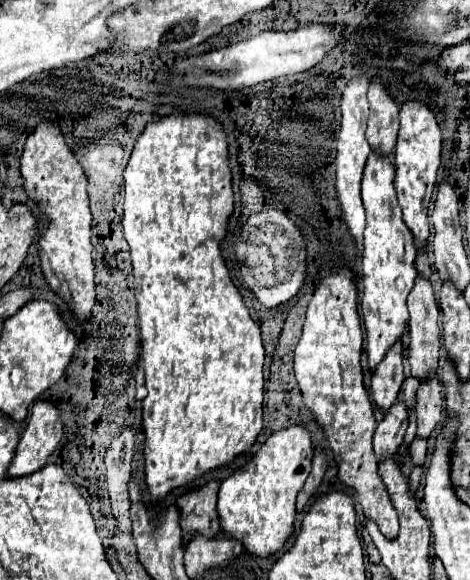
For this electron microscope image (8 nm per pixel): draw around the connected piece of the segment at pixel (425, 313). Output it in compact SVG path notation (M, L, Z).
M421 275L415 281L413 291L407 297L407 307L409 307L409 333L411 333L411 343L409 343L409 365L411 365L411 375L419 381L429 381L437 375L439 367L439 349L441 349L441 329L439 329L439 307L435 303L435 295L431 289L431 283L423 279Z

